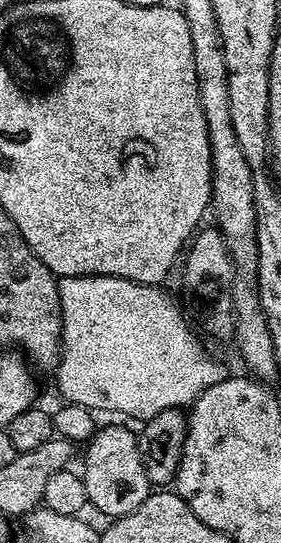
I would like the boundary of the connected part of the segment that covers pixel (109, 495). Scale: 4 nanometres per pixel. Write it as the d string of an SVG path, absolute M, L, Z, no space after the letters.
M119 423L100 426L85 445L81 474L87 502L106 517L118 517L133 513L152 494L153 484L145 473L143 452L139 450L139 435Z

